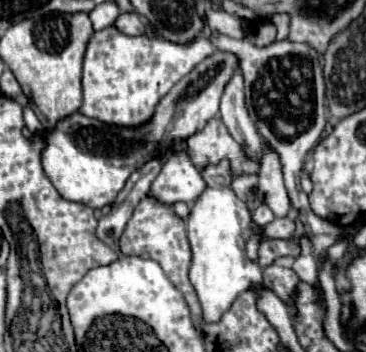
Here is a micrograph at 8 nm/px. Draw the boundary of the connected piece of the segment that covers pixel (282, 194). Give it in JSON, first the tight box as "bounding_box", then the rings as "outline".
{"bounding_box":[257,145,291,217],"outline":[[[265,145],[265,153],[261,159],[257,195],[263,203],[271,207],[275,217],[285,217],[291,209],[285,185],[283,185],[283,167],[281,167],[279,153],[275,153],[269,145]]]}

